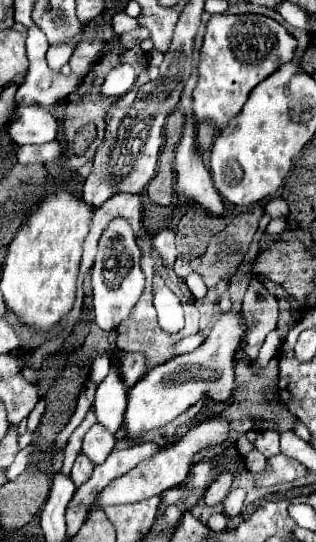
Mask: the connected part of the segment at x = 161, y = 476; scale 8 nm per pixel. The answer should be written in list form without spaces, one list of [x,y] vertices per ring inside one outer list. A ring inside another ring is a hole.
[[[209,418],[201,424],[197,424],[195,428],[191,428],[181,440],[161,448],[159,452],[155,452],[149,460],[143,460],[139,462],[131,472],[123,474],[119,480],[113,480],[105,490],[103,490],[103,496],[99,496],[99,500],[95,502],[95,508],[103,508],[107,504],[127,504],[127,502],[139,502],[139,500],[145,500],[145,498],[151,498],[151,496],[159,496],[163,494],[167,488],[173,488],[177,484],[181,484],[191,466],[193,466],[193,456],[197,456],[199,452],[203,450],[209,450],[209,448],[217,448],[221,446],[229,436],[229,420],[227,418]]]

